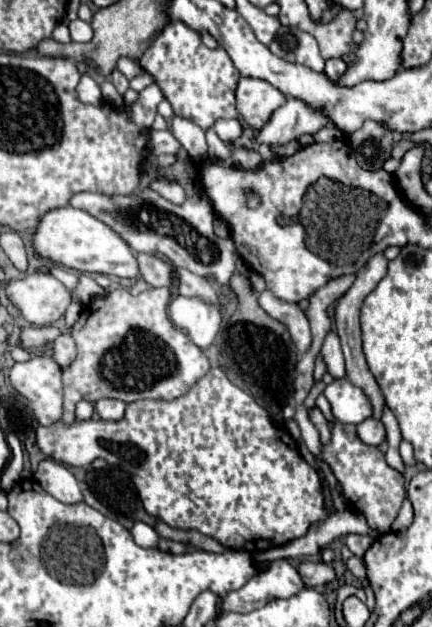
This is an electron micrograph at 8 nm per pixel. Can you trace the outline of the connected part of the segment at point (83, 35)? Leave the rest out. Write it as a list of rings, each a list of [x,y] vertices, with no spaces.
[[[81,19],[69,21],[69,31],[71,31],[71,39],[73,41],[89,41],[93,37],[91,25],[85,23],[85,21],[81,21]]]

